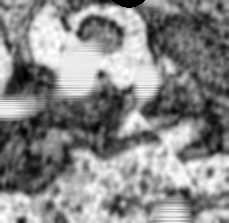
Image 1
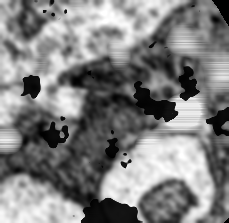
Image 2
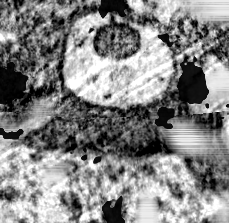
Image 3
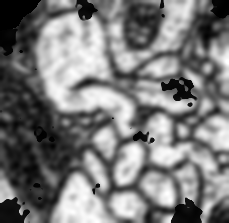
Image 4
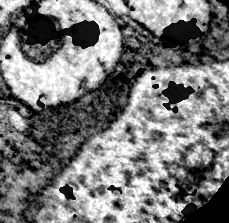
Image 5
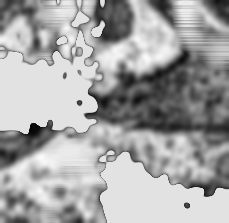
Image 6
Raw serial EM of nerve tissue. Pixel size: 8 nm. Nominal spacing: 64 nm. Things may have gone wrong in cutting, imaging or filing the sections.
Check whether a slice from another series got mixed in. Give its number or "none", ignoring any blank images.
4

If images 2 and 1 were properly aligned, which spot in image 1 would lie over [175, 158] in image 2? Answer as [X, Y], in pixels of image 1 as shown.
[133, 62]

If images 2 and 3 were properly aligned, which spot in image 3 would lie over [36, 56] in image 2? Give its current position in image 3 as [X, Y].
[130, 213]

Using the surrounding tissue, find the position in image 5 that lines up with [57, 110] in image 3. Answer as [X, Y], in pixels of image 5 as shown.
[58, 122]

